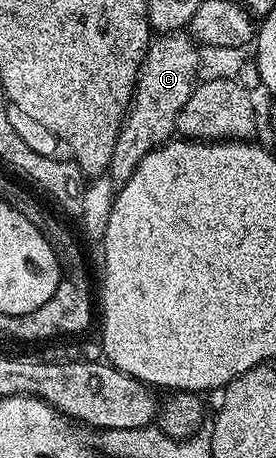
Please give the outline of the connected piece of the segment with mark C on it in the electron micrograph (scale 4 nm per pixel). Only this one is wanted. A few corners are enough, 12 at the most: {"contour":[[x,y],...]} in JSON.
{"contour":[[162,34],[138,71],[108,174],[132,178],[175,135],[199,45]]}

